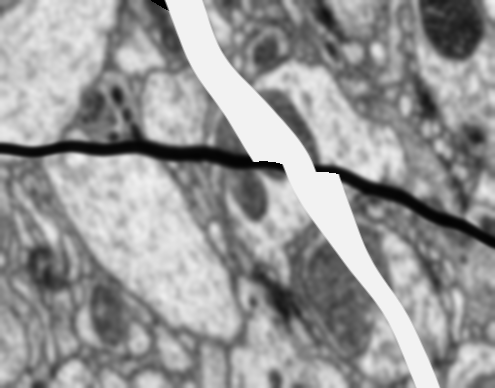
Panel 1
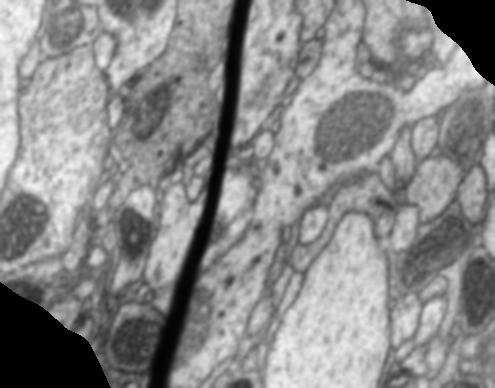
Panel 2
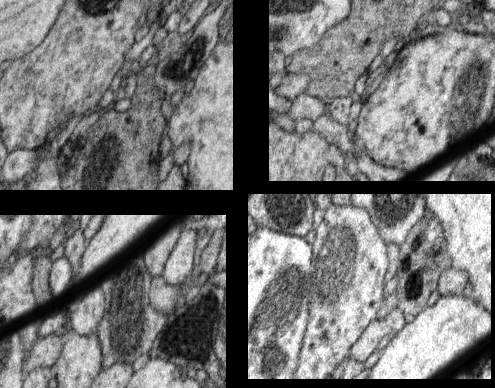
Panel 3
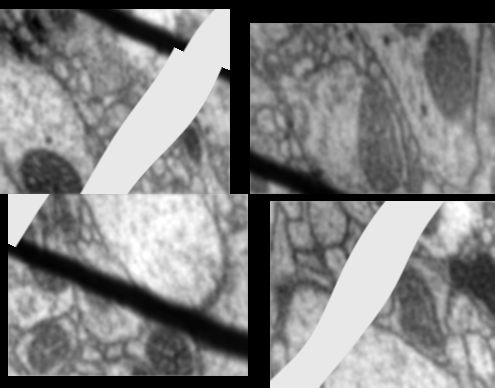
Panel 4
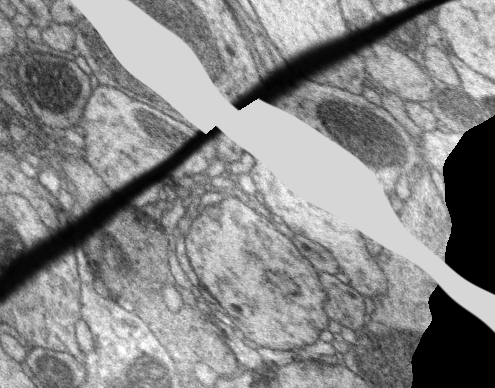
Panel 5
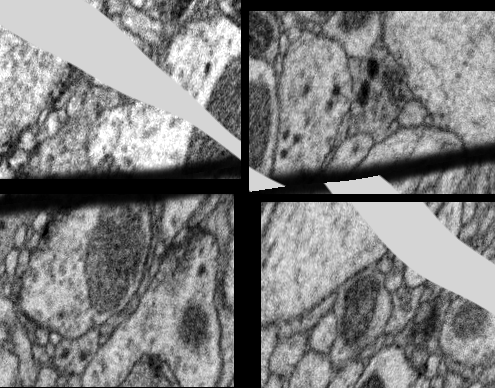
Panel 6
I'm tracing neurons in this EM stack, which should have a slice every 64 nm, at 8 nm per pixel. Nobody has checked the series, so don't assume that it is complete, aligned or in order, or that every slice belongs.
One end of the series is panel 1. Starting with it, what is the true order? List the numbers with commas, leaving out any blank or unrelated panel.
1, 6, 4, 3, 2, 5

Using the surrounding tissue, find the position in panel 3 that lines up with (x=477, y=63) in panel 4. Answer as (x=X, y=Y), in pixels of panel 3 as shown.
(x=11, y=344)

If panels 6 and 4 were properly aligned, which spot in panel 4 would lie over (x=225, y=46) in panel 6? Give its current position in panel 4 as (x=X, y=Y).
(x=28, y=301)

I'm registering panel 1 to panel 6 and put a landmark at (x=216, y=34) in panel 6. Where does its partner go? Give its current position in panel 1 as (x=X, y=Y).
(x=297, y=76)

